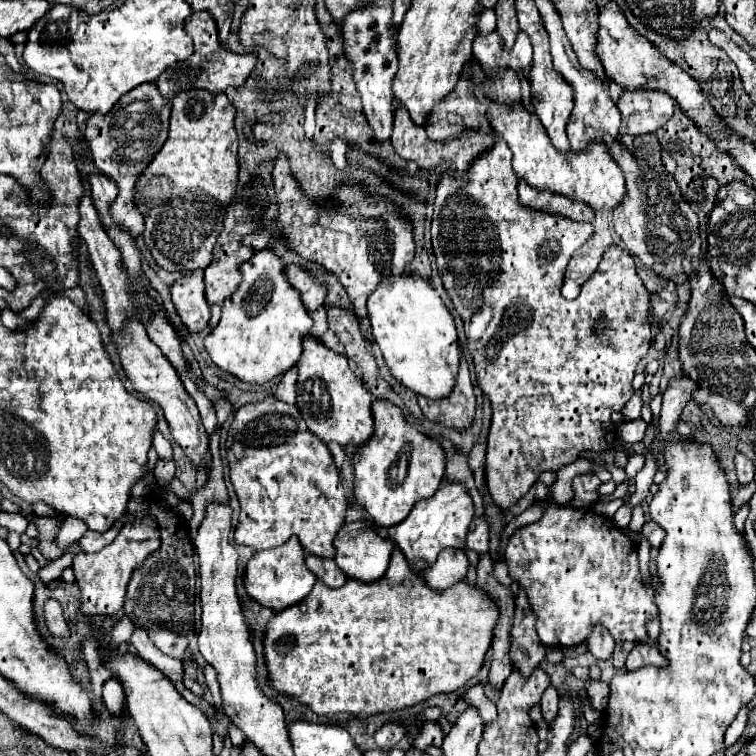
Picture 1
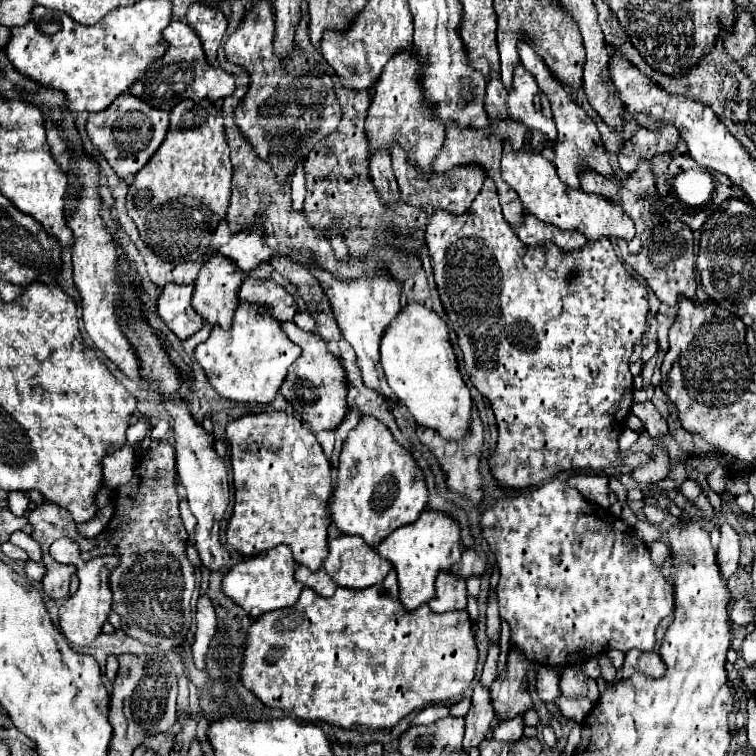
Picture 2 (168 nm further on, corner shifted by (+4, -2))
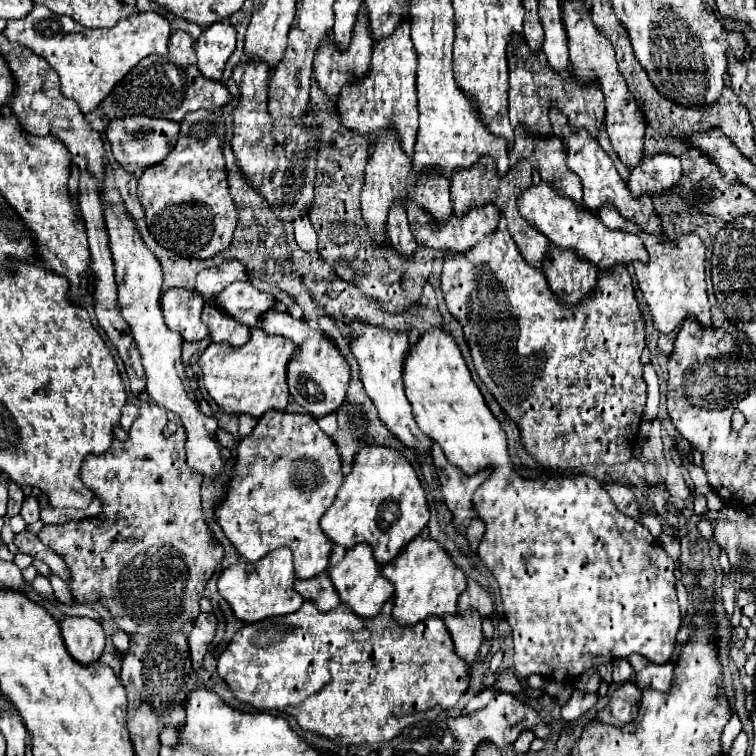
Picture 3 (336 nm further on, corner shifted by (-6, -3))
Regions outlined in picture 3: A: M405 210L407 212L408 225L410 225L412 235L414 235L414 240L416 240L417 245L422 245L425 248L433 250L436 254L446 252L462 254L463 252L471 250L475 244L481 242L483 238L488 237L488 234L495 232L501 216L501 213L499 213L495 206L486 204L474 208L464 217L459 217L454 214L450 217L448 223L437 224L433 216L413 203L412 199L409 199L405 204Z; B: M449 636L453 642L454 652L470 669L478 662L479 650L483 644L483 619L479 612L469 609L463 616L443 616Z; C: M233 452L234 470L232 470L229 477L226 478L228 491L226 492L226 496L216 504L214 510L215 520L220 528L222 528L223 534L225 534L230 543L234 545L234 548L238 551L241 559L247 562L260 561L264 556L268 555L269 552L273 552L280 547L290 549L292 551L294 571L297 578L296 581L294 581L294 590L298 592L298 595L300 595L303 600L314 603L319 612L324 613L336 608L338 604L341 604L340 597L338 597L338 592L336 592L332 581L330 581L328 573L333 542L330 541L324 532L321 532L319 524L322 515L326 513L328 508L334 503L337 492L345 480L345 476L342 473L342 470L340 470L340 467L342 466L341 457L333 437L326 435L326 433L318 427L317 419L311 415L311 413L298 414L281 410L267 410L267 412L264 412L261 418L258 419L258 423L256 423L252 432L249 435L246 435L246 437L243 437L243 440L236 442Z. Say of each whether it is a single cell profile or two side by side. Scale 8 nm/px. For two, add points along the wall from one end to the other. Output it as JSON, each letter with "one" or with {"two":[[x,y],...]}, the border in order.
{"A":"one","B":"one","C":{"two":[[327,571],[324,570],[305,579],[297,579]]}}

